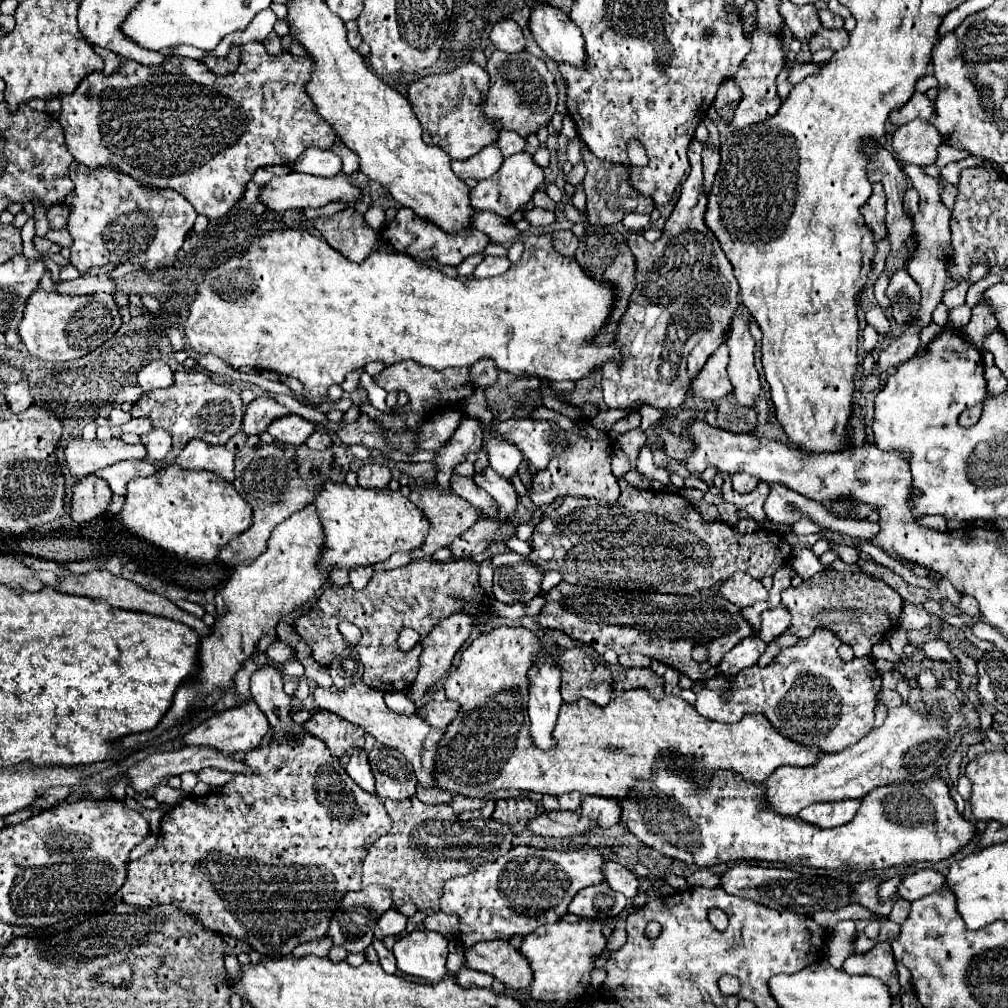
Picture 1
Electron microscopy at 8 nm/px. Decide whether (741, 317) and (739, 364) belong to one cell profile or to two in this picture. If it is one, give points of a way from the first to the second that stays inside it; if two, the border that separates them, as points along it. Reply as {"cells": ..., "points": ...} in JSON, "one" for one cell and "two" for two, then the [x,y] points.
{"cells":"one","points":[[734,341]]}

